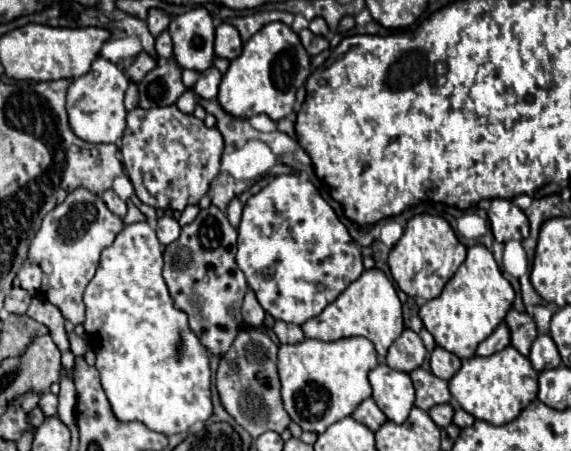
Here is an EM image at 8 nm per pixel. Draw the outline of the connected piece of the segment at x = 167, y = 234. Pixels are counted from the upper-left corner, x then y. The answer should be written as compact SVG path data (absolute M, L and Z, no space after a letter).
M171 216L159 218L159 222L157 222L157 238L159 238L159 242L163 246L175 242L179 238L179 232L181 232L181 226L177 224L175 218L171 218Z

